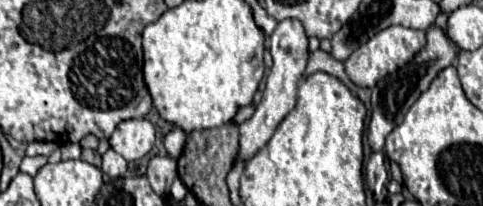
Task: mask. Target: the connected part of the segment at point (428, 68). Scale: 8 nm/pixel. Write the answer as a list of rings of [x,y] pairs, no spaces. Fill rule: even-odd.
[[[432,25],[428,29],[426,39],[428,39],[426,47],[408,65],[404,65],[402,69],[398,69],[394,75],[384,77],[372,89],[372,119],[370,119],[370,125],[368,125],[368,143],[370,143],[372,151],[382,151],[384,149],[386,135],[396,125],[402,123],[402,119],[408,113],[408,109],[412,107],[412,103],[420,97],[420,93],[424,93],[428,89],[428,85],[432,83],[432,79],[438,75],[438,71],[442,71],[444,67],[452,65],[454,59],[456,59],[456,53],[452,49],[452,41],[436,25]]]

